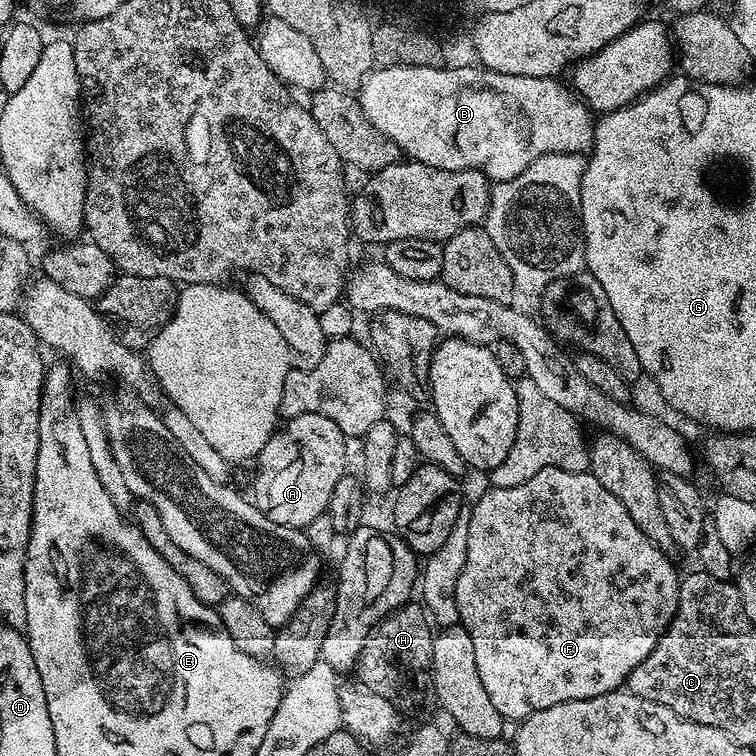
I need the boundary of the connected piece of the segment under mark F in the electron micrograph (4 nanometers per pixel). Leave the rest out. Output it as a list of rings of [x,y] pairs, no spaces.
[[[547,468],[546,470],[538,470],[538,474],[534,474],[534,478],[530,478],[530,482],[522,482],[522,486],[506,486],[505,488],[489,487],[488,492],[484,492],[476,500],[476,505],[471,505],[470,514],[470,534],[467,535],[467,553],[466,564],[462,568],[457,582],[457,608],[460,615],[459,623],[466,630],[466,634],[470,634],[470,642],[474,642],[474,662],[478,665],[478,674],[482,678],[482,686],[486,686],[486,694],[490,694],[490,702],[494,702],[498,714],[504,716],[505,721],[519,722],[524,720],[530,714],[534,714],[538,710],[546,710],[546,706],[558,706],[558,702],[570,702],[571,700],[589,700],[590,698],[598,698],[602,694],[610,694],[611,692],[623,689],[628,682],[628,676],[642,662],[646,662],[646,658],[655,650],[668,624],[676,616],[676,607],[680,601],[680,582],[681,573],[676,573],[676,568],[672,565],[673,557],[669,553],[664,552],[658,546],[654,546],[650,542],[650,538],[646,538],[646,534],[642,534],[642,530],[638,530],[638,526],[634,523],[634,518],[630,518],[626,506],[622,506],[622,502],[618,502],[618,498],[614,498],[614,494],[610,494],[610,490],[606,490],[606,486],[602,486],[602,482],[598,482],[598,478],[594,478],[591,471],[587,472],[571,472],[570,470],[562,470],[561,468]]]

